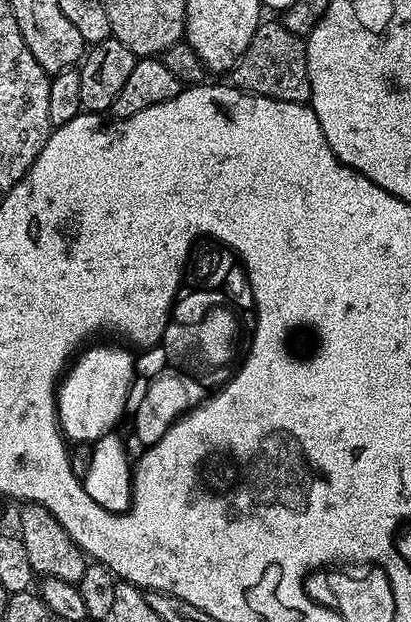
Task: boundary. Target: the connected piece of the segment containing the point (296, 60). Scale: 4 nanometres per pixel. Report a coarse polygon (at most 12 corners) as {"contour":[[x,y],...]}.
{"contour":[[259,23],[233,69],[239,91],[309,104],[303,36]]}

